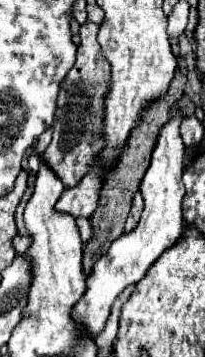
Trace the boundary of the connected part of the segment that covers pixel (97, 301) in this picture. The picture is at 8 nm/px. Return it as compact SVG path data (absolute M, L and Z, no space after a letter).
M181 97L181 101L177 103L177 109L171 111L169 123L159 133L157 147L151 157L151 165L141 181L141 195L145 199L145 209L143 209L139 225L131 233L121 235L117 241L113 241L109 253L103 255L93 265L93 271L87 275L87 291L73 309L75 319L79 319L79 323L83 323L83 327L87 327L91 337L95 337L103 331L115 297L127 285L133 285L139 279L143 279L147 269L163 255L163 251L173 247L183 237L185 225L183 225L183 215L181 215L181 201L185 195L185 187L183 187L181 175L183 175L185 145L179 135L179 125L183 121L181 109L187 103L189 103L189 99Z

